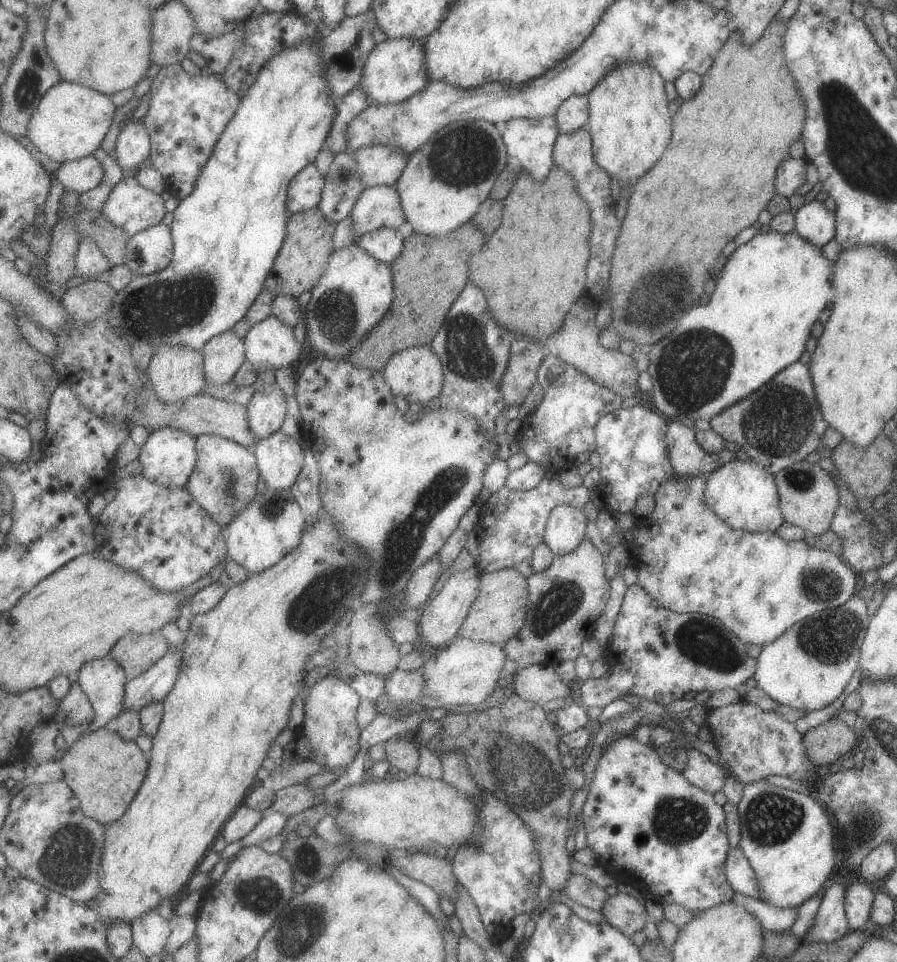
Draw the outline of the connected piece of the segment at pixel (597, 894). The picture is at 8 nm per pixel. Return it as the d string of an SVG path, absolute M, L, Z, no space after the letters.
M573 874L566 893L574 902L592 911L600 911L602 904L609 898L605 888L598 886L589 874Z

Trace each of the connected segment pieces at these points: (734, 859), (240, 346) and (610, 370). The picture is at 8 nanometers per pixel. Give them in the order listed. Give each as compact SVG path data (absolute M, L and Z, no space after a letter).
M740 847L728 850L724 870L726 878L735 892L760 899L759 880L756 880L754 869L750 866L750 862Z
M233 329L212 338L204 350L208 380L216 386L224 386L224 384L233 382L244 363L248 360L247 339L240 338Z
M585 297L576 302L572 312L568 314L564 326L554 335L548 338L546 346L548 351L554 353L564 362L584 370L596 384L608 386L616 394L620 394L624 399L628 396L639 394L638 377L639 371L636 362L631 356L622 353L620 350L607 349L600 344L600 328L596 325L597 310L590 304L586 304Z

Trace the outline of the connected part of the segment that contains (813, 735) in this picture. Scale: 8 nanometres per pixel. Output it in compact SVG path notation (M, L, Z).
M831 717L820 726L808 730L803 734L804 748L806 748L806 756L810 758L810 762L814 764L814 770L818 766L834 764L837 760L841 760L846 756L847 752L851 752L854 746L859 743L859 736L855 729L848 727L844 722L841 722L836 717Z

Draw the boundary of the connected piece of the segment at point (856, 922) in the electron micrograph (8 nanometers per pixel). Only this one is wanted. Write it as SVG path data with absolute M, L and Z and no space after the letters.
M852 874L847 883L844 894L846 918L852 931L858 931L870 920L876 892L868 884L860 882L856 874Z

